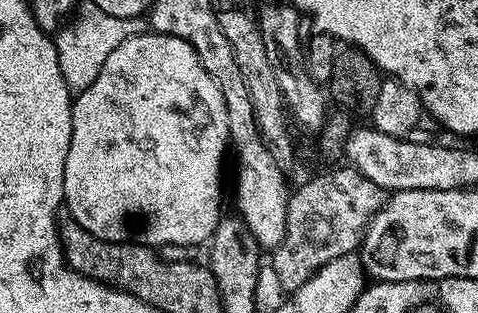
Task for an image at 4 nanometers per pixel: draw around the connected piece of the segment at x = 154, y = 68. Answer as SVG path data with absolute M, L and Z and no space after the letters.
M139 33L120 41L120 45L116 45L116 49L108 53L108 61L104 61L100 73L96 73L96 81L92 81L88 89L79 91L73 96L72 141L68 145L68 161L64 163L64 207L69 218L75 219L81 227L88 229L92 237L106 239L109 243L140 243L155 249L166 243L198 247L213 236L216 225L224 217L222 162L225 161L227 148L230 147L228 105L224 101L220 85L216 85L208 69L204 69L196 49L192 49L188 41L175 35L146 34Z

